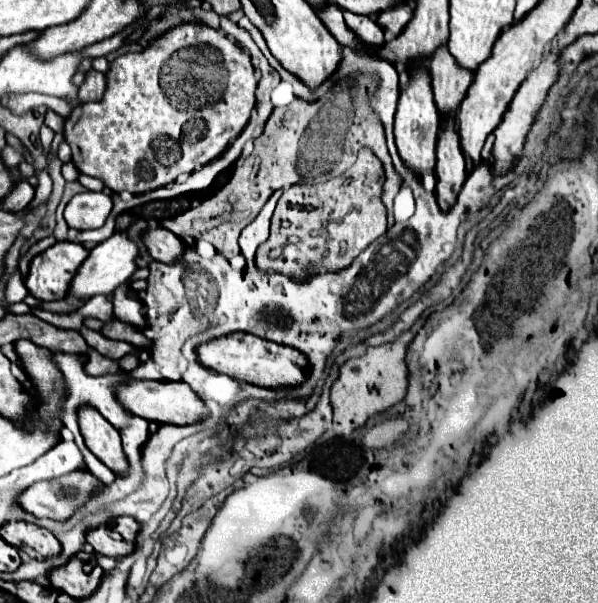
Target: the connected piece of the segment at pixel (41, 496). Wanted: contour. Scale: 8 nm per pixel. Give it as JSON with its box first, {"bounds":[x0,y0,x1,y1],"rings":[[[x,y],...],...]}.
{"bounds":[21,473,101,519],"rings":[[[71,473],[69,477],[61,477],[61,481],[41,481],[21,493],[21,507],[37,517],[69,519],[99,485],[101,481],[91,473],[89,477],[85,473]]]}

